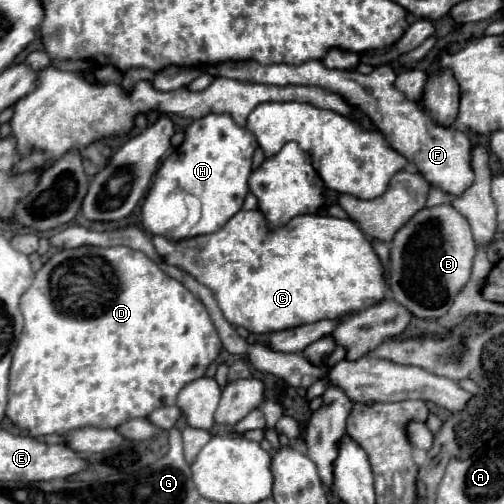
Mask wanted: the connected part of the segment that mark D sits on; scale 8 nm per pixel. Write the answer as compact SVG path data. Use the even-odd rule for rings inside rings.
M82 246L74 250L60 250L56 252L38 272L32 282L32 286L24 292L20 300L20 310L24 314L24 332L18 340L18 346L14 350L12 366L10 366L10 386L8 386L8 406L6 416L24 432L30 436L46 436L46 434L62 434L70 432L74 428L116 428L132 418L146 418L154 408L162 406L174 406L178 392L190 382L200 376L204 376L206 368L216 360L220 354L220 338L216 334L216 328L204 308L204 304L178 280L166 276L156 262L152 262L144 252L132 250L128 246L112 246L112 248L96 248L96 246ZM106 264L110 264L110 272L118 276L118 280L106 290Z

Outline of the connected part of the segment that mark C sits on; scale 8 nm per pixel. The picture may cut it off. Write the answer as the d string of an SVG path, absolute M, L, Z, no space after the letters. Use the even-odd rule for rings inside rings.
M240 210L218 232L176 242L164 236L154 236L152 242L164 262L182 268L214 292L214 298L230 324L242 326L254 334L296 328L326 318L336 320L382 302L388 292L384 264L352 220L304 214L292 218L284 228L270 234L264 216L258 210Z

